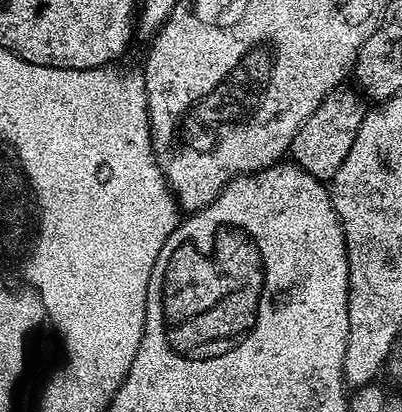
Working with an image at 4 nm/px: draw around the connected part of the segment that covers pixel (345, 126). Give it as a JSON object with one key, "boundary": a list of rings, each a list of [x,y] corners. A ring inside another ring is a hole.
{"boundary":[[[342,86],[327,94],[327,98],[319,102],[315,114],[311,114],[311,118],[307,118],[307,122],[303,122],[303,126],[299,126],[299,130],[293,135],[292,163],[322,182],[332,181],[339,166],[343,166],[343,158],[347,158],[351,145],[355,143],[355,134],[359,134],[359,126],[367,111],[366,105],[361,105],[362,97],[350,88]]]}

